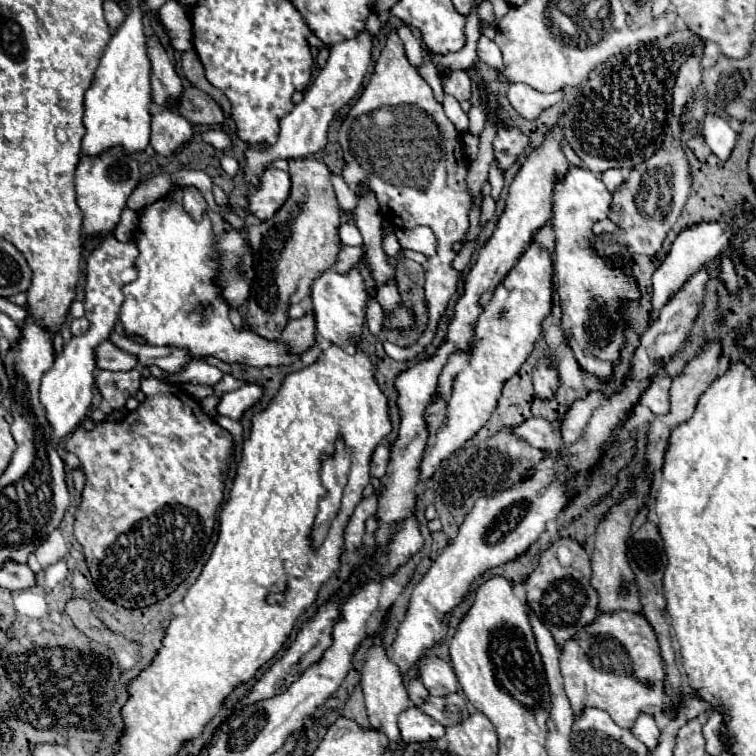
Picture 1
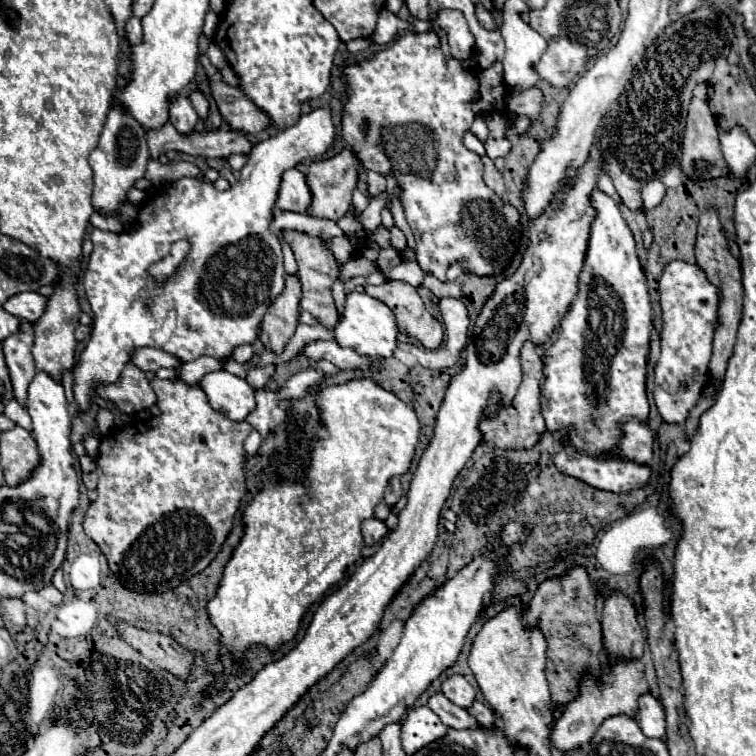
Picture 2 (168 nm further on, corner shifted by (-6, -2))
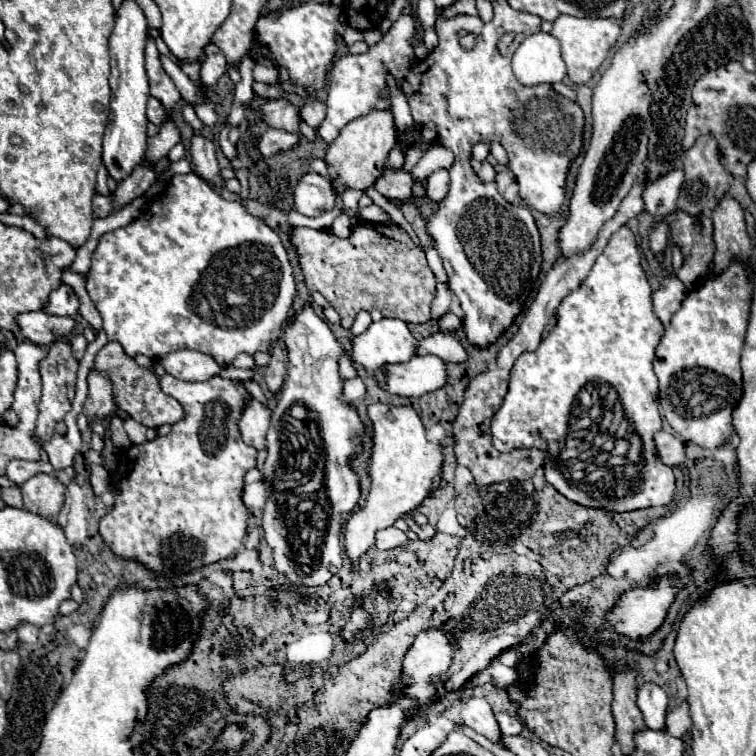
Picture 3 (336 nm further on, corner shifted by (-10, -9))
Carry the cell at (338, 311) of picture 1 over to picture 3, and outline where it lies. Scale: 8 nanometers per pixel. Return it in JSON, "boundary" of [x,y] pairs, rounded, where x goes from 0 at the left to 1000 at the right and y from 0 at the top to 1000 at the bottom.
{"boundary":[[[522,421],[493,426],[483,442],[467,447],[464,474],[491,492],[504,492],[509,481],[538,479],[552,468],[554,450],[546,447],[538,429]]]}

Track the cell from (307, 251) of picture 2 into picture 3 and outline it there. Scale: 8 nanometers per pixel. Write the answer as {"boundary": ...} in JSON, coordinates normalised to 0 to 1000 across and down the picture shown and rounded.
{"boundary":[[[549,238],[546,241],[546,251],[544,259],[536,265],[515,265],[517,270],[522,270],[536,291],[544,296],[546,310],[541,312],[536,307],[536,302],[530,302],[528,296],[504,296],[504,294],[480,294],[480,296],[470,296],[467,307],[462,315],[451,317],[443,310],[433,307],[433,304],[414,304],[414,302],[390,302],[388,304],[388,323],[393,328],[393,339],[396,339],[396,349],[403,365],[403,376],[409,384],[417,384],[422,389],[427,389],[440,407],[448,413],[451,418],[451,431],[454,434],[464,434],[470,426],[472,413],[478,410],[493,410],[499,407],[509,421],[528,421],[533,426],[567,426],[570,423],[570,397],[575,394],[575,365],[565,349],[562,341],[562,331],[573,328],[575,320],[570,317],[565,299],[562,299],[562,288],[554,280],[552,265],[557,265],[562,259],[562,238]]]}

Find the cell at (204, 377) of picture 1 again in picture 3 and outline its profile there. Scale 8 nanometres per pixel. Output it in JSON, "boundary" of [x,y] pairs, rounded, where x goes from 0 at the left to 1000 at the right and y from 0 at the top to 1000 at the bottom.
{"boundary":[[[329,526],[327,537],[321,542],[321,553],[316,558],[316,569],[319,569],[321,585],[332,587],[337,595],[353,593],[351,571],[356,566],[356,553],[358,553],[358,542],[353,542],[337,526]]]}

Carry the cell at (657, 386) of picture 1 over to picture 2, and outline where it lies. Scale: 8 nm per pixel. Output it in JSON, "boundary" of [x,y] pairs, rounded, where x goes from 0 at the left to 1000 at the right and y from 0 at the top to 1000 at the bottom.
{"boundary":[[[888,345],[872,369],[872,390],[877,406],[877,438],[874,470],[866,485],[864,528],[877,557],[903,560],[919,538],[930,512],[938,507],[935,480],[940,475],[943,435],[948,430],[951,388],[922,351]]]}

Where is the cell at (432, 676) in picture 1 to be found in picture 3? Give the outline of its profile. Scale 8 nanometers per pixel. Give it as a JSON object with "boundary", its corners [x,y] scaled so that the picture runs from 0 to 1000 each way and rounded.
{"boundary":[[[626,921],[626,923],[620,923],[620,926],[610,926],[610,929],[612,929],[612,939],[610,939],[612,958],[620,960],[623,966],[628,966],[631,971],[647,976],[652,984],[660,984],[660,987],[665,989],[665,984],[663,984],[663,974],[665,974],[665,968],[663,968],[663,963],[660,963],[660,958],[657,958],[655,944],[652,944],[649,934],[644,931],[644,926],[642,926],[642,923],[628,923],[628,921]]]}

